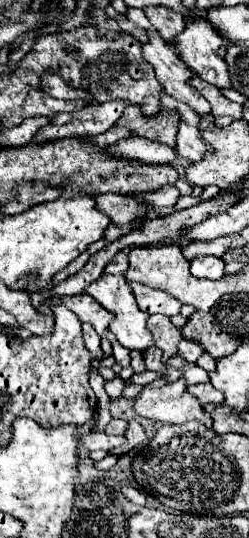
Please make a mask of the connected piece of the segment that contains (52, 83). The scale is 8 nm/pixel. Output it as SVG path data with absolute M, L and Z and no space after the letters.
M45 73L43 75L43 89L53 95L53 97L63 97L63 99L91 99L87 97L85 91L71 89L57 73Z

